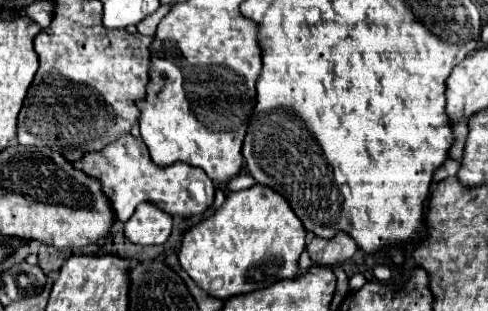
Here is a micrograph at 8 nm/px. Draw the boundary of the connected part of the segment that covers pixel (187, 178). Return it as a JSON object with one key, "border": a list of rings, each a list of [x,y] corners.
{"border":[[[133,135],[121,137],[119,141],[107,145],[103,151],[85,153],[85,157],[73,165],[85,171],[87,175],[101,179],[103,191],[113,203],[117,219],[123,223],[133,215],[135,207],[143,201],[155,203],[165,213],[181,215],[181,217],[203,215],[203,211],[207,211],[213,203],[215,189],[211,179],[205,175],[205,171],[199,171],[199,167],[191,167],[187,163],[157,167],[151,161],[145,143],[141,139],[135,139]]]}

